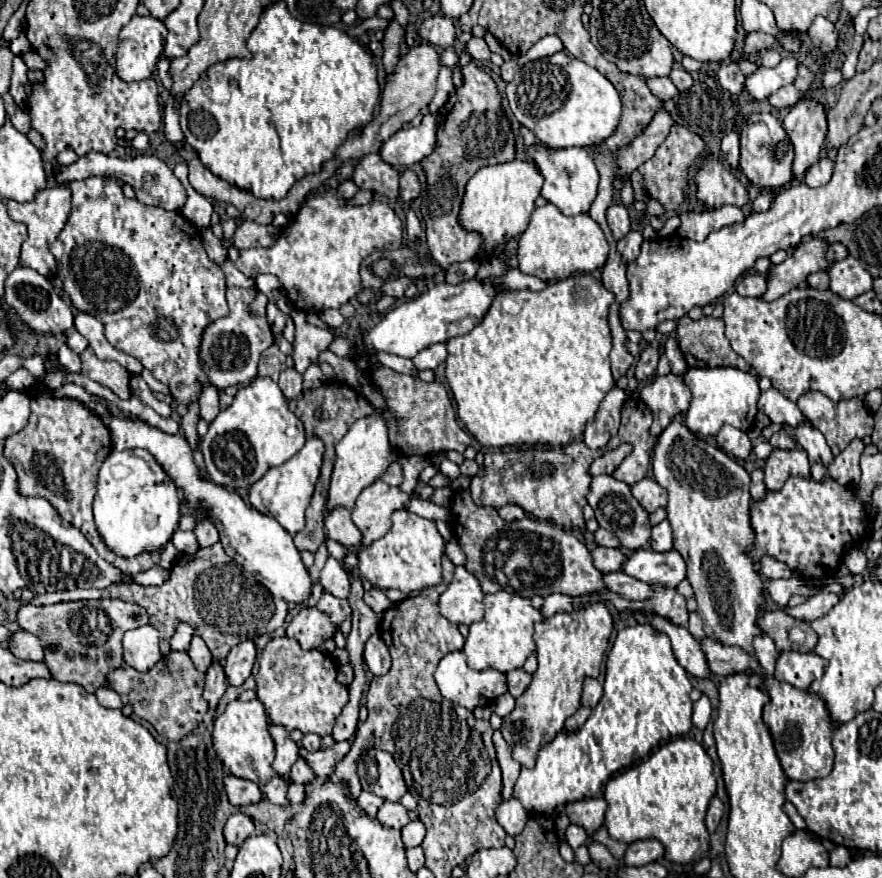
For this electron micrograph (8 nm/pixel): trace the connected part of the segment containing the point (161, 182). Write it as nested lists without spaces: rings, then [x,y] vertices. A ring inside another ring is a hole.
[[[92,151],[84,157],[80,157],[72,165],[56,167],[52,179],[56,183],[68,183],[68,181],[76,181],[76,179],[94,177],[94,175],[98,175],[98,177],[118,177],[124,183],[132,185],[134,191],[136,191],[136,199],[142,201],[144,205],[154,205],[154,207],[162,207],[162,209],[168,209],[168,211],[182,211],[182,207],[188,199],[184,185],[174,177],[172,169],[168,169],[168,165],[154,155],[138,155],[134,159],[118,159],[118,157],[108,157],[104,153]]]

